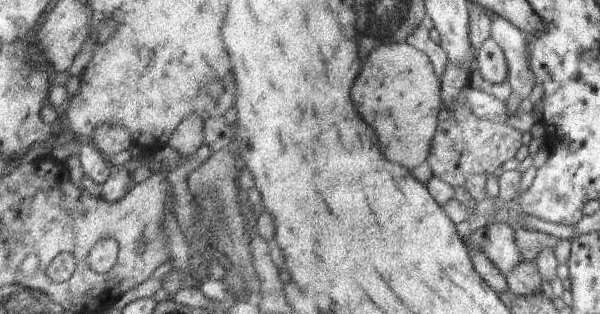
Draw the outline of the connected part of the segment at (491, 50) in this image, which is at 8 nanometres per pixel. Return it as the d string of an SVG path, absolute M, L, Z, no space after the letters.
M491 37L478 56L479 70L487 81L501 84L510 78L510 64L504 48Z

